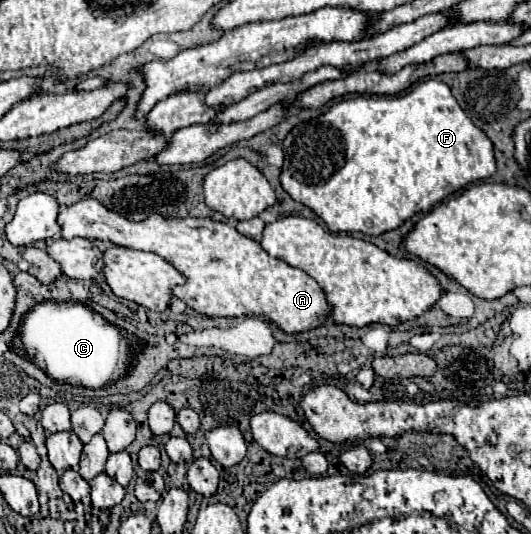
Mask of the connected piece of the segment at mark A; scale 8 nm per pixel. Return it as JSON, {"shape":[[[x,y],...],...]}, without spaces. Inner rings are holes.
{"shape":[[[86,198],[64,208],[58,214],[58,224],[62,228],[60,236],[66,240],[108,240],[118,246],[148,250],[162,256],[186,276],[186,284],[176,286],[174,296],[204,316],[264,316],[282,332],[298,334],[320,326],[332,314],[324,290],[312,276],[280,258],[268,256],[260,242],[246,238],[226,222],[214,222],[210,218],[168,220],[160,214],[152,214],[142,222],[132,222],[108,210],[98,200]]]}

